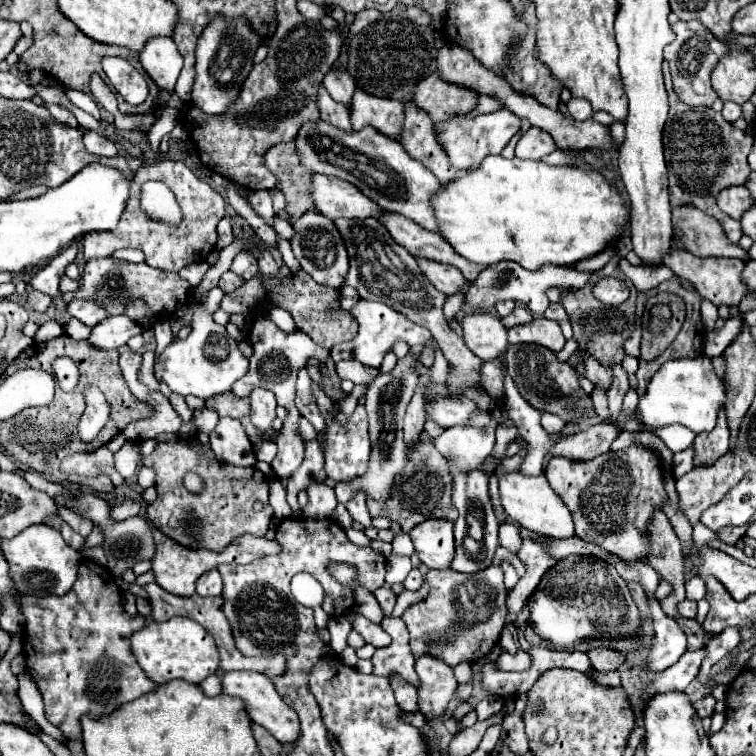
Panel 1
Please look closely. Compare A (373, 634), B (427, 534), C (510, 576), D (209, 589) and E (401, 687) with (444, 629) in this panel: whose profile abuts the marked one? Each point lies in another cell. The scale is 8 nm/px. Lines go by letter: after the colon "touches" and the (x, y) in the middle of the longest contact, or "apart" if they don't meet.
A: apart
B: touches (439, 569)
C: touches (503, 577)
D: apart
E: apart

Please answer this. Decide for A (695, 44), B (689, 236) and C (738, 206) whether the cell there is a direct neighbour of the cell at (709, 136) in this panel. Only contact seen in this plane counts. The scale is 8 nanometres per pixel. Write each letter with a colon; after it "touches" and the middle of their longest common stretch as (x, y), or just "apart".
A: touches (675, 92)
B: touches (697, 208)
C: touches (717, 195)

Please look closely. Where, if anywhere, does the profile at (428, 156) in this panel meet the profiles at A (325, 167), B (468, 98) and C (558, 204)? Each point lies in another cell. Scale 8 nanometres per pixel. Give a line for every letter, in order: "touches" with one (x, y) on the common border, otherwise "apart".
A: touches (419, 161)
B: touches (423, 110)
C: touches (451, 179)

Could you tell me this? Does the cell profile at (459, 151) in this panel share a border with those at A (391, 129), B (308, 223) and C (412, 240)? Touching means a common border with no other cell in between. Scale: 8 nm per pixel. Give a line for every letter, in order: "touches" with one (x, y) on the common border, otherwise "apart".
A: apart
B: apart
C: apart

